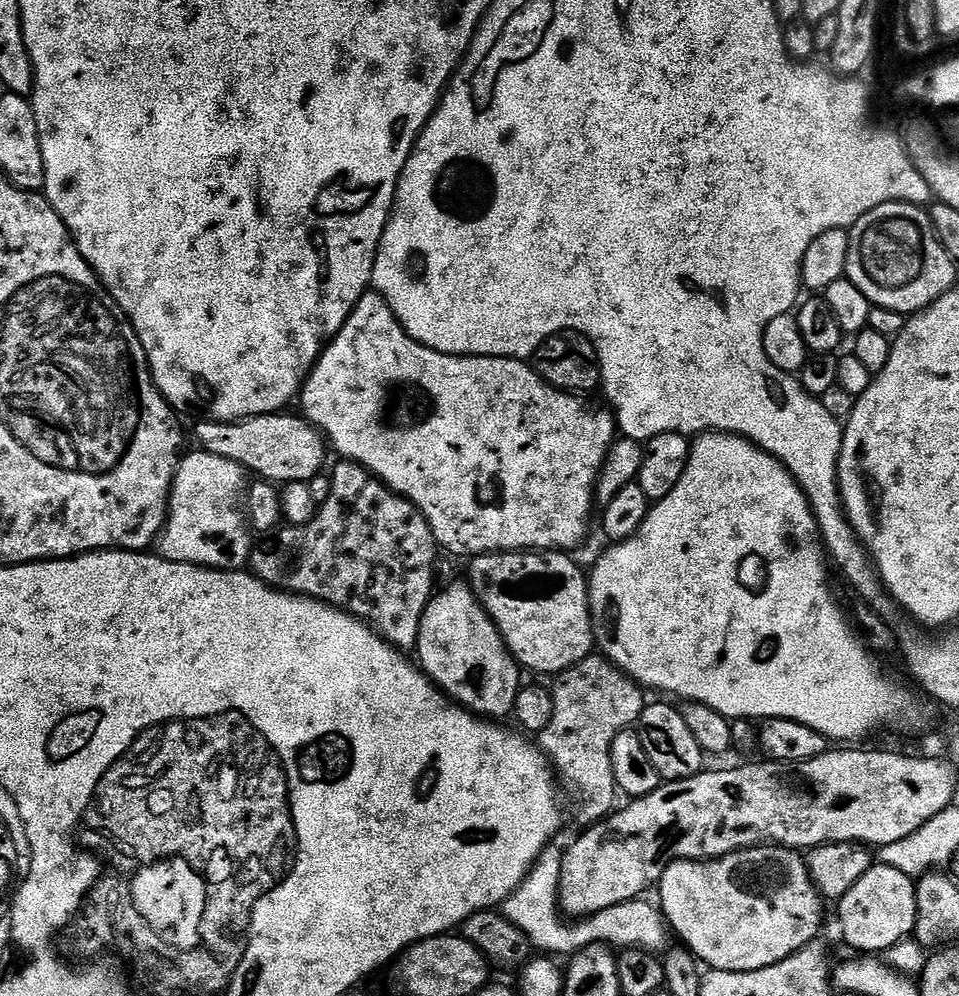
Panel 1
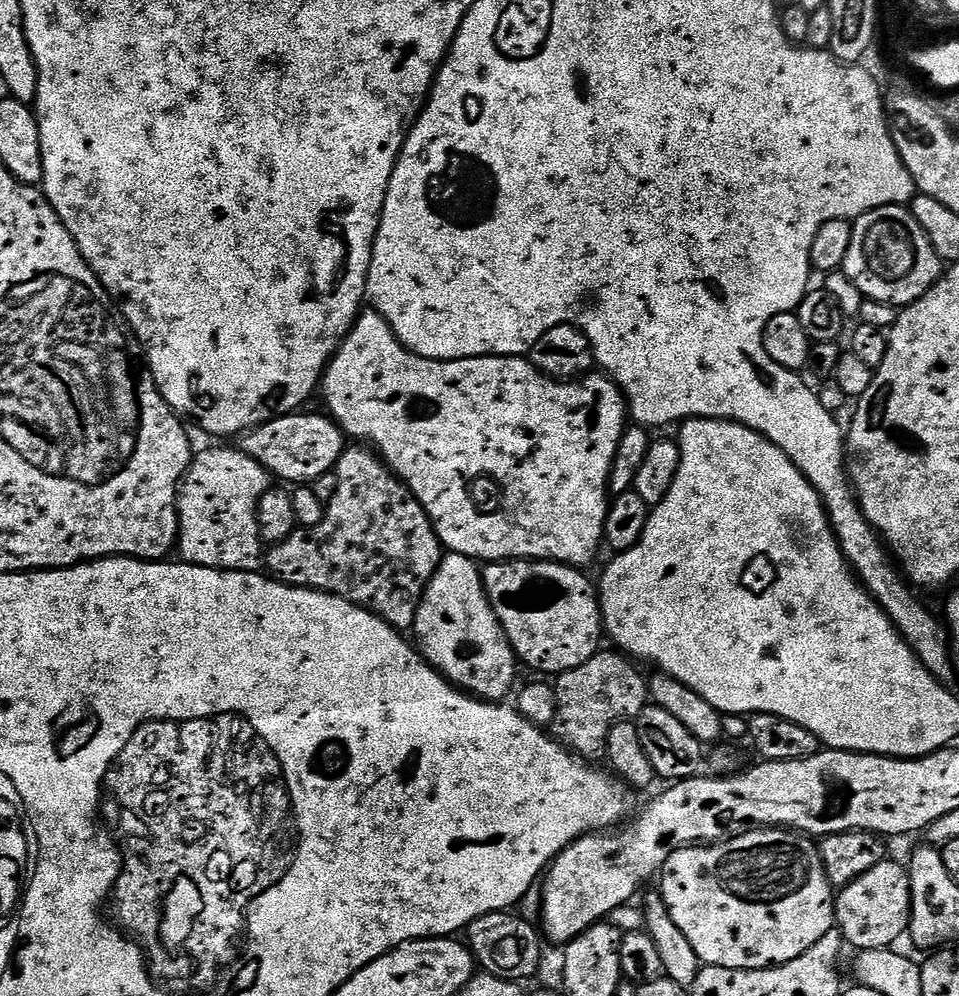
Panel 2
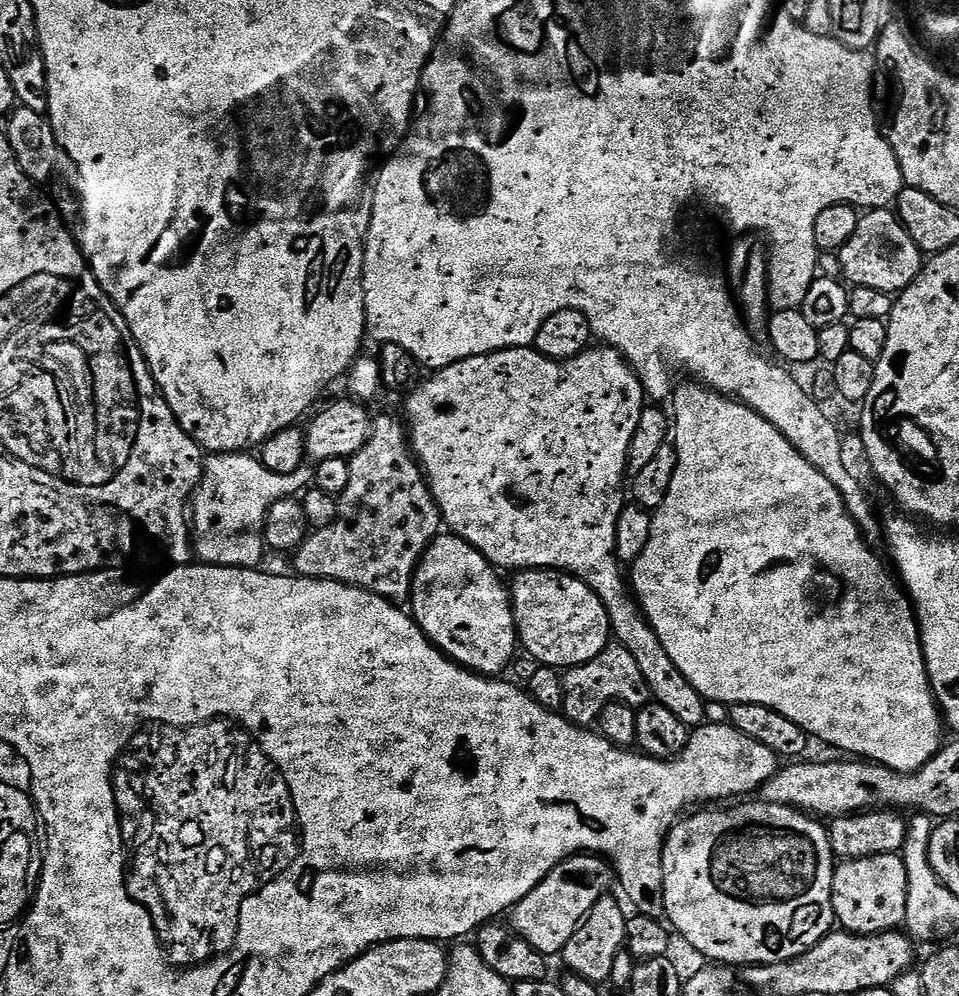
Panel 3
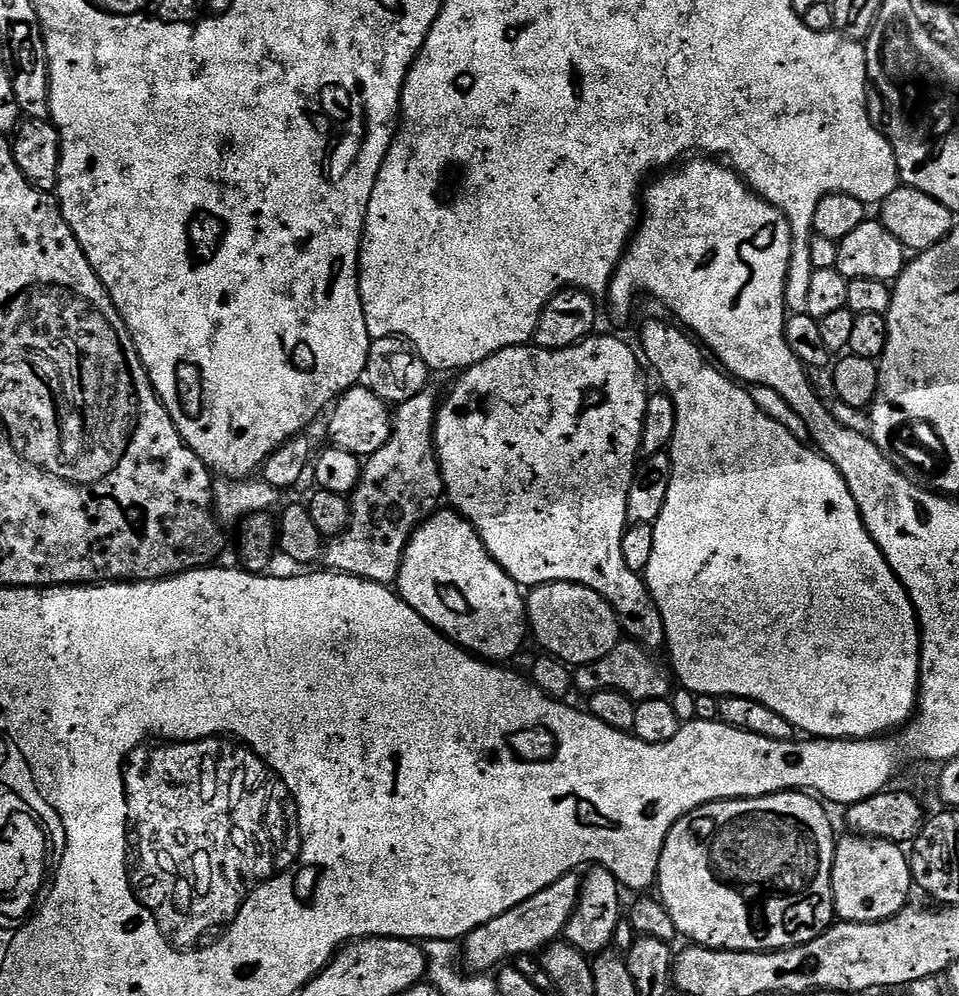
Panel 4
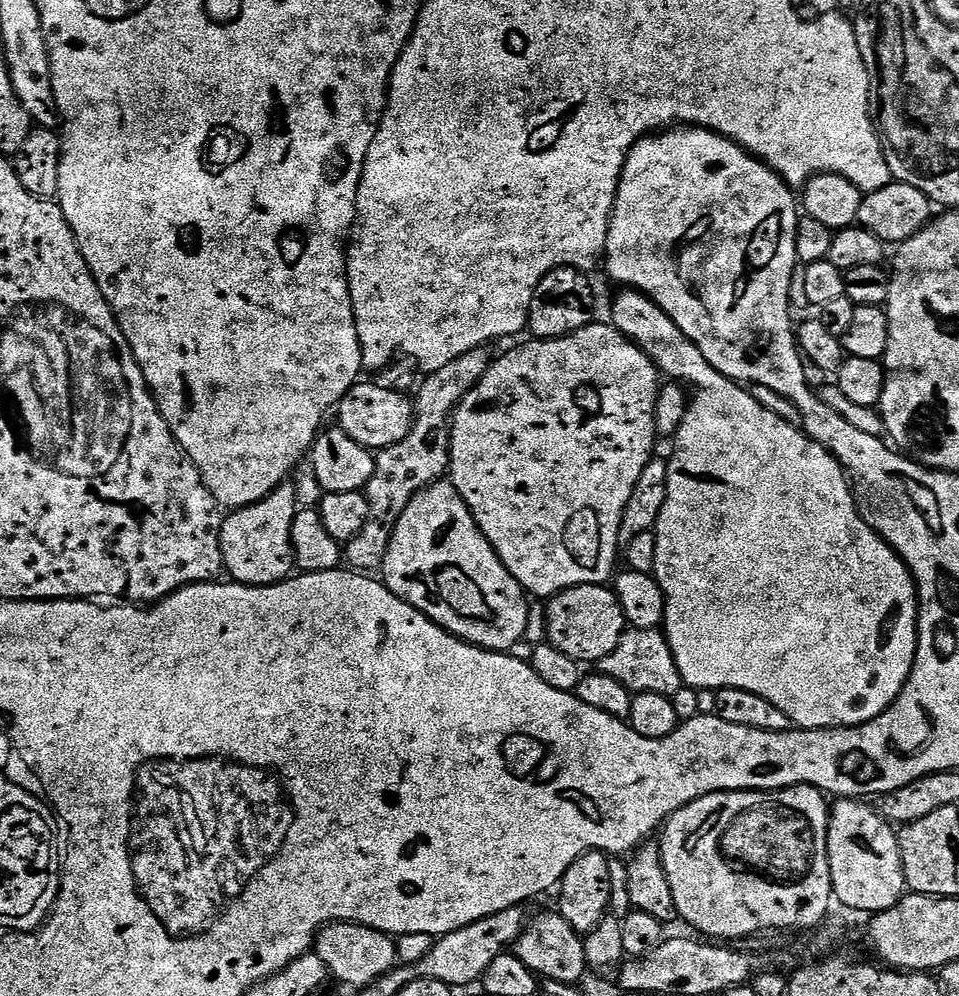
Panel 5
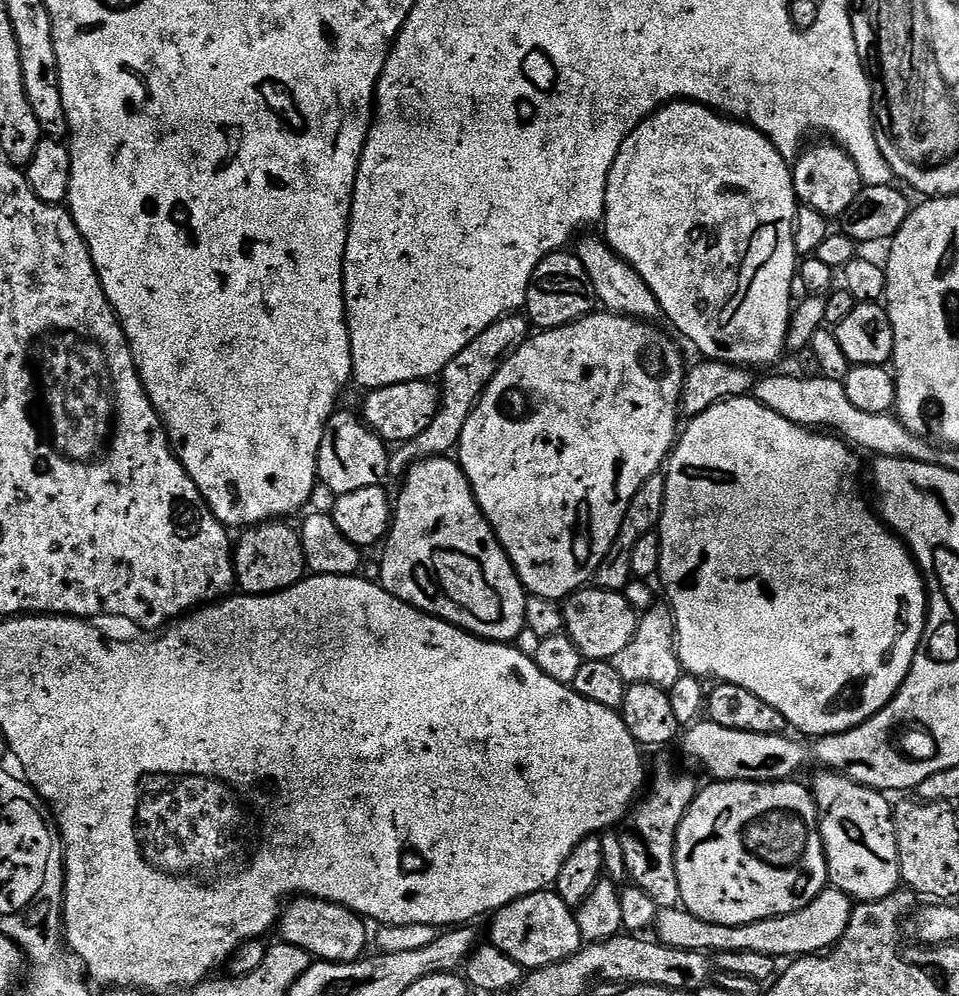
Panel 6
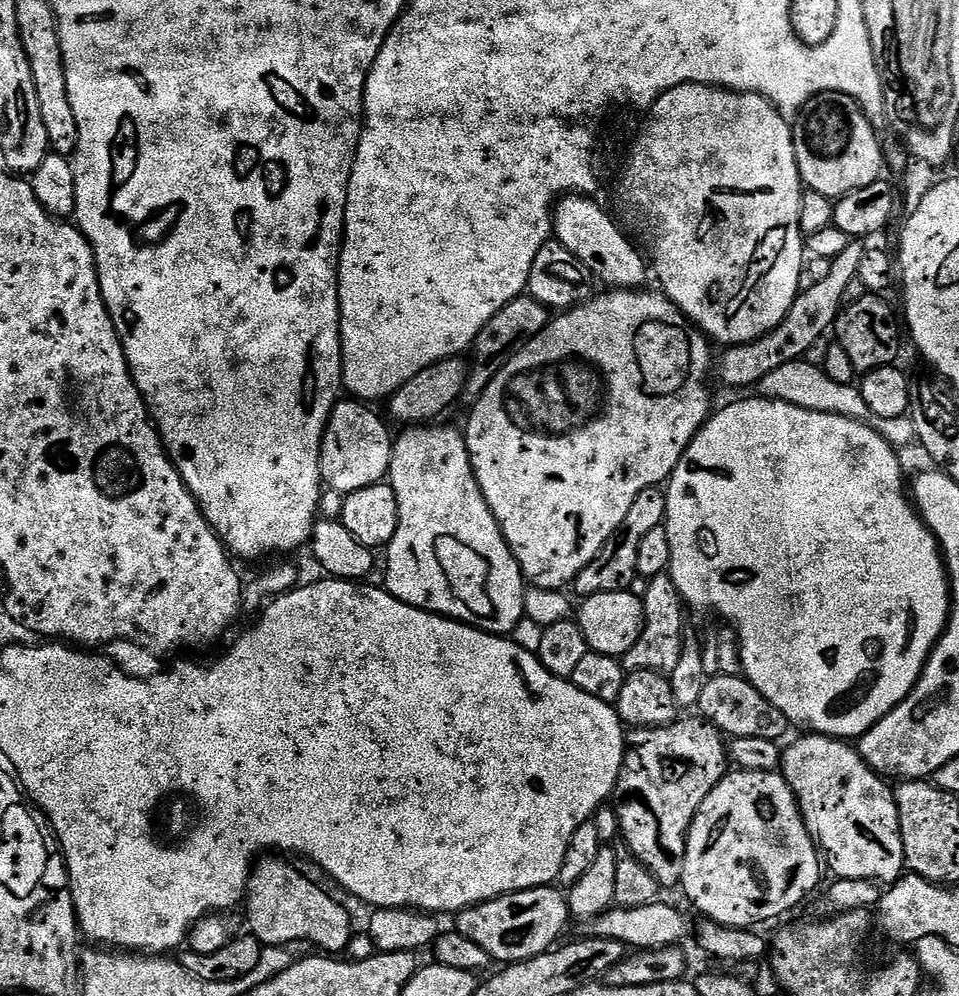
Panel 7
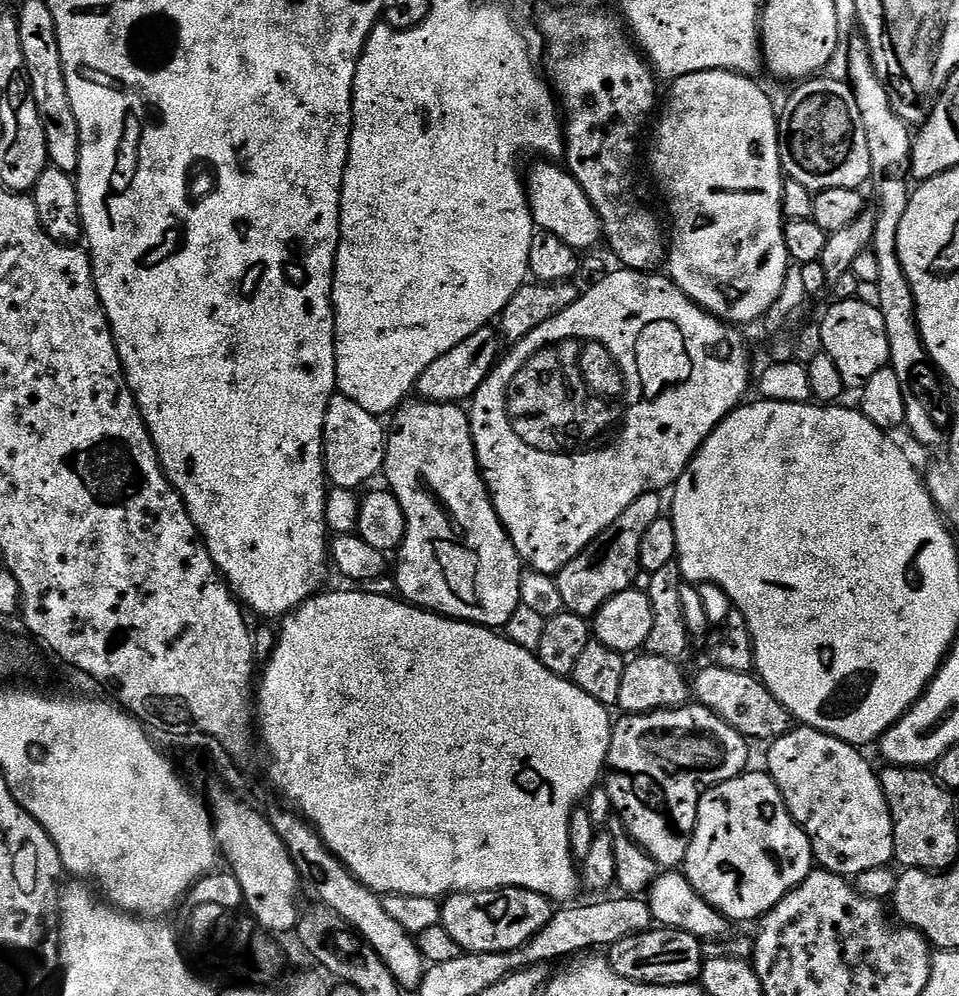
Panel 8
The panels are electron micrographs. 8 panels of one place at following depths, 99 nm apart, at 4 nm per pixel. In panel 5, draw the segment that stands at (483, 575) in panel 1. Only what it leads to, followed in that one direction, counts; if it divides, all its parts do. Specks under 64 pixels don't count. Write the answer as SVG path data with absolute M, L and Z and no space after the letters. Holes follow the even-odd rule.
M579 584L577 588L567 588L565 592L559 592L558 595L551 597L546 604L547 615L547 643L560 648L562 654L570 654L570 658L581 662L599 662L618 646L618 638L626 630L626 621L624 611L620 605L621 597L615 596L611 592L611 587L602 584Z

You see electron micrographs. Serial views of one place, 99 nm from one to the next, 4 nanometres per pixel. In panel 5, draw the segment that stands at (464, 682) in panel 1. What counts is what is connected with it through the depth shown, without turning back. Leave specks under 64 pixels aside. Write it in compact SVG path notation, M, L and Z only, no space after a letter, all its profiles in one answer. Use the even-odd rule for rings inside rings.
M451 479L422 489L406 506L390 538L383 572L382 582L395 596L467 644L508 652L524 639L529 597L482 534Z

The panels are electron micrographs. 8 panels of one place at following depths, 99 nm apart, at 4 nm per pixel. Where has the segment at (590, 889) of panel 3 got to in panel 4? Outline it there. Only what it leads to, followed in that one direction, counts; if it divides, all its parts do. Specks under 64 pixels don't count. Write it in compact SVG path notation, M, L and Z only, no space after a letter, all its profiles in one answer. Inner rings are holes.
M576 874L558 878L558 882L534 894L534 898L526 898L526 902L506 910L506 914L478 926L469 936L463 937L463 967L472 974L488 974L499 969L505 962L543 953L548 945L557 943L563 937L572 911L576 909L580 897L580 881L581 877Z

